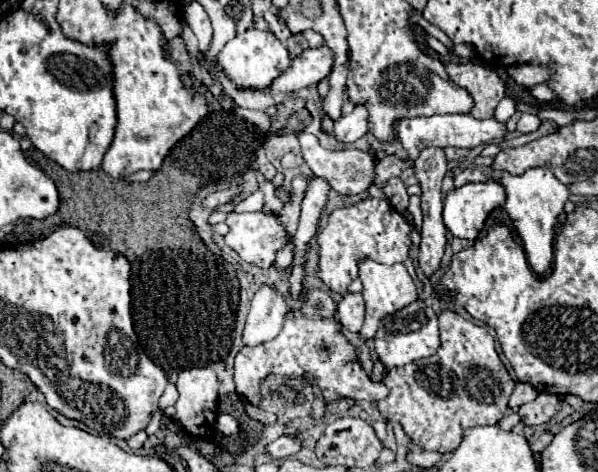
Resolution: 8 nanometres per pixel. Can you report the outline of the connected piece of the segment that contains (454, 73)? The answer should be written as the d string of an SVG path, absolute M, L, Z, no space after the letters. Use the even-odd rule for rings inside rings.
M466 62L466 64L444 64L448 76L452 76L452 82L466 88L470 96L474 98L474 108L470 110L470 116L474 118L492 118L494 108L498 102L506 96L506 84L496 72L490 72L478 64Z

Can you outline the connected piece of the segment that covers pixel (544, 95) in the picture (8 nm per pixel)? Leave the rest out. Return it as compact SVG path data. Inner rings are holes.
M544 84L532 86L532 88L530 88L530 94L532 94L536 100L540 100L540 102L552 102L552 100L556 100L556 94L552 94L552 90L550 90L548 86L544 86Z

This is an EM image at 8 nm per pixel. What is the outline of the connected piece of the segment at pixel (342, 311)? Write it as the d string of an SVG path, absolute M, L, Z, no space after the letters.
M346 294L338 304L338 320L350 332L360 332L364 324L364 300L362 294Z

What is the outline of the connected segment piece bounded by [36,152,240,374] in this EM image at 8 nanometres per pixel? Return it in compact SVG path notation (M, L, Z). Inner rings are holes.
M40 152L36 154L36 164L42 166L42 170L58 184L62 200L58 216L62 224L84 230L96 246L122 252L132 262L132 320L138 342L148 358L168 374L224 360L232 346L236 310L240 302L240 282L236 278L236 268L206 248L188 218L196 192L206 186L204 178L196 178L196 174L192 174L192 170L184 164L162 164L162 168L148 182L114 180L104 174L104 170L70 174Z

